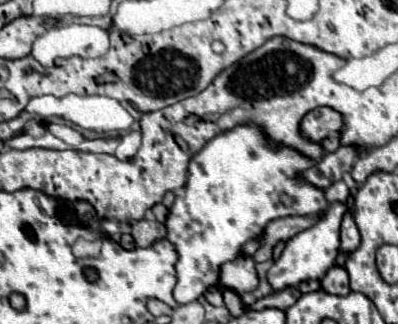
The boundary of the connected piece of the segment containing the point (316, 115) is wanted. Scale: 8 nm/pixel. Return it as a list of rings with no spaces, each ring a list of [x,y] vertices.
[[[317,107],[309,111],[301,121],[301,131],[313,141],[323,141],[331,133],[341,131],[341,127],[343,119],[331,107]]]

